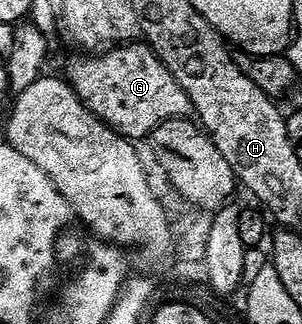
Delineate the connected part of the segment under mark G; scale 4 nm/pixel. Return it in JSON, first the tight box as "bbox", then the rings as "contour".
{"bbox":[67,44,193,140],"contour":[[[126,44],[96,56],[81,56],[69,62],[67,81],[85,101],[85,107],[117,134],[130,140],[148,139],[159,124],[172,118],[189,118],[193,105],[187,92],[145,44]]]}

